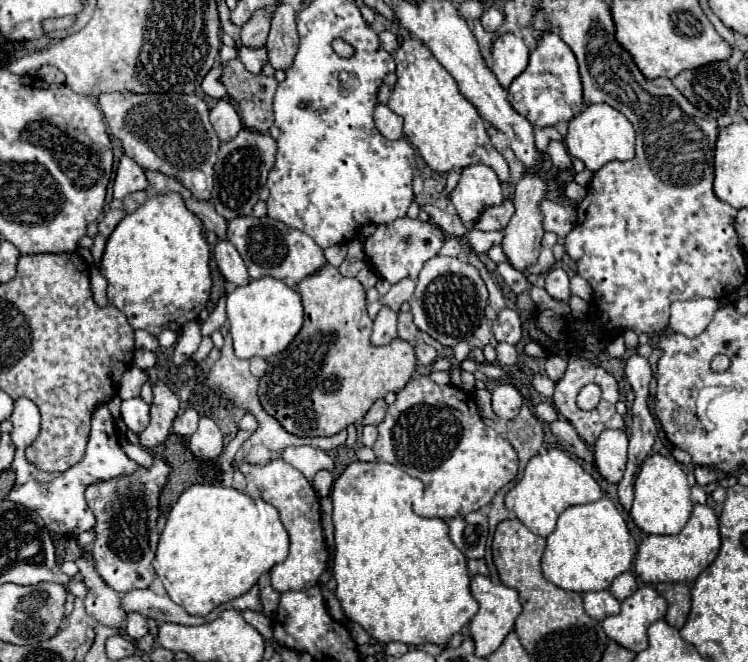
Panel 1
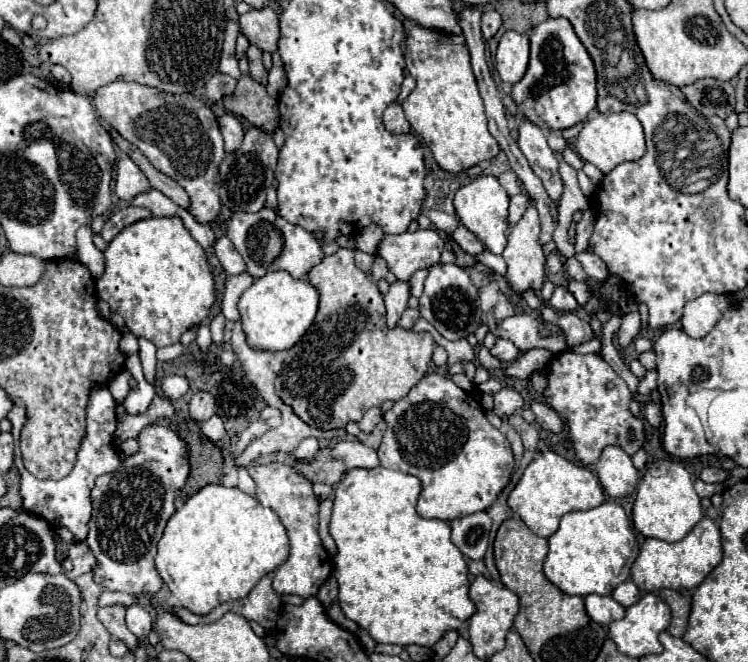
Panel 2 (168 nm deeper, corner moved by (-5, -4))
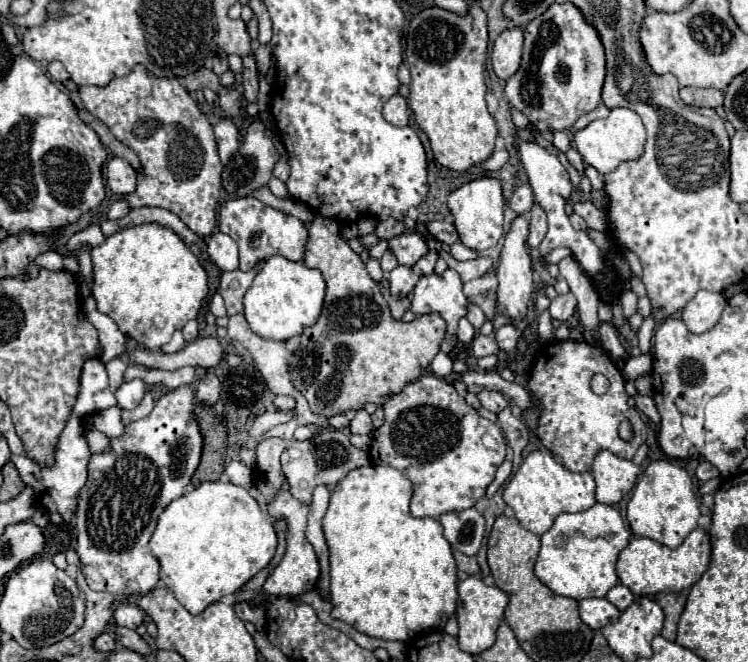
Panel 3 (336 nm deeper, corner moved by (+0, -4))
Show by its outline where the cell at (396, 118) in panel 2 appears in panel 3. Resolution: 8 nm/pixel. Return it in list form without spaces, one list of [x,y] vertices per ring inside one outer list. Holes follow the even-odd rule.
[[[393,95],[385,107],[383,107],[383,117],[387,123],[395,125],[395,127],[403,127],[409,121],[409,109],[407,109],[407,101],[399,95]]]

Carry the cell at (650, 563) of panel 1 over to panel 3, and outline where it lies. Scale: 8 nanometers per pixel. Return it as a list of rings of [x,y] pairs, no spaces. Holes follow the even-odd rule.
[[[701,527],[693,529],[689,533],[689,537],[677,547],[677,549],[669,549],[649,537],[635,537],[621,553],[619,553],[619,561],[617,561],[617,575],[619,575],[619,583],[629,587],[635,595],[655,595],[661,591],[673,591],[679,593],[683,589],[689,589],[691,585],[695,585],[701,575],[707,571],[711,561],[711,541],[709,541],[709,533]]]

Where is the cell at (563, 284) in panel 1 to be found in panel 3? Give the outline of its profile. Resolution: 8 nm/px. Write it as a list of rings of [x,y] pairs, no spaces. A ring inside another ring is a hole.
[[[567,293],[567,295],[557,295],[555,299],[551,299],[551,317],[555,321],[569,321],[575,313],[575,305],[577,305],[577,299],[573,293]]]

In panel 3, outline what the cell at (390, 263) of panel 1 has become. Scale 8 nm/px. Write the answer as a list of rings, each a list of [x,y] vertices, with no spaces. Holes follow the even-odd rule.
[[[403,233],[399,237],[389,239],[389,251],[397,257],[399,265],[413,267],[421,257],[427,255],[427,243],[421,233]]]

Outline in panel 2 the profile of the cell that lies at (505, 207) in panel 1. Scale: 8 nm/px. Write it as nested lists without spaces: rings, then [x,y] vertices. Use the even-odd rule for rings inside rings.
[[[518,193],[510,199],[510,215],[508,215],[510,227],[514,227],[520,221],[520,217],[526,211],[526,205],[528,205],[528,195],[524,195],[524,193]]]

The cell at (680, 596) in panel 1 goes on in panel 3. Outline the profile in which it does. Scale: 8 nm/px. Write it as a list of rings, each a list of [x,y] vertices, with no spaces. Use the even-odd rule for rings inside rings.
[[[657,593],[655,595],[655,601],[663,607],[665,611],[665,625],[663,625],[663,631],[661,635],[669,641],[675,641],[675,633],[677,633],[677,623],[679,623],[679,617],[685,609],[685,593]]]

